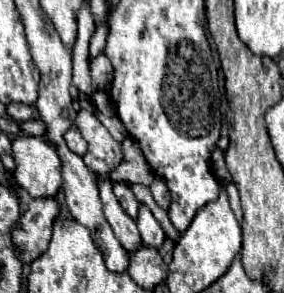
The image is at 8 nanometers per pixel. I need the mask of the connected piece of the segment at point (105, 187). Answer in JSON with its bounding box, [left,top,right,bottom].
[97,177,141,251]

